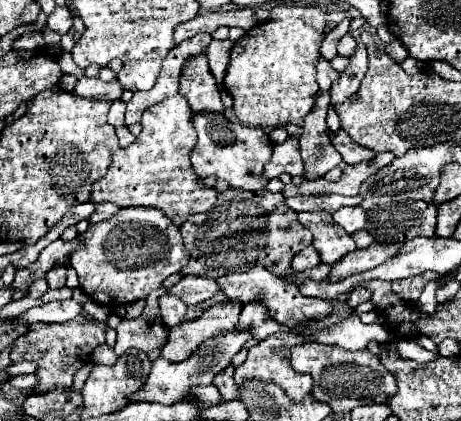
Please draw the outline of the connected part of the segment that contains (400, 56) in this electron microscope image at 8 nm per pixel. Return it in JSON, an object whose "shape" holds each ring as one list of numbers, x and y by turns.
{"shape":[[393,38,391,42,385,44,385,52,391,56,391,60,393,60,395,64,401,64,401,62,409,56,407,50,405,50,405,46,401,46,401,42,399,42,397,38]]}

